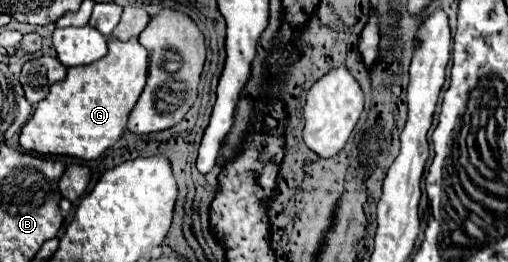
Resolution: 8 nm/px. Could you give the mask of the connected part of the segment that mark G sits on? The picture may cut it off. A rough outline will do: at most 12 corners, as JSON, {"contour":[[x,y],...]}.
{"contour":[[138,37],[72,67],[22,127],[40,155],[98,159],[148,71]]}

